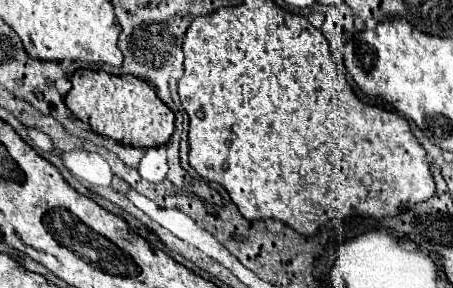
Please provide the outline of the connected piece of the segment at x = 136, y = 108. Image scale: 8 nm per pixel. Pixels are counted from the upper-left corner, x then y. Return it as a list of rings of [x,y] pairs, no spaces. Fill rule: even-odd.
[[[76,70],[70,80],[72,90],[66,96],[66,106],[76,118],[88,122],[94,132],[134,148],[162,146],[170,140],[174,132],[174,112],[144,80],[130,74],[114,76],[104,70]]]

